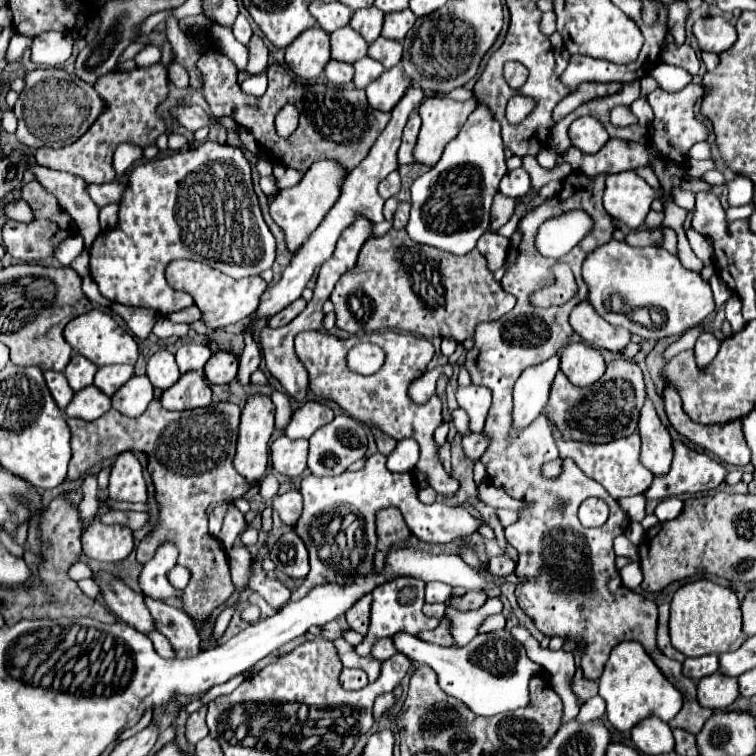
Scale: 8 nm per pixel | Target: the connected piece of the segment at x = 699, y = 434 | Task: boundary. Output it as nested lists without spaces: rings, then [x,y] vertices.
[[[664,389],[664,407],[670,423],[684,437],[712,451],[716,457],[730,465],[744,467],[750,463],[750,453],[740,429],[740,421],[730,421],[724,425],[698,425],[688,415],[684,415],[676,389]]]

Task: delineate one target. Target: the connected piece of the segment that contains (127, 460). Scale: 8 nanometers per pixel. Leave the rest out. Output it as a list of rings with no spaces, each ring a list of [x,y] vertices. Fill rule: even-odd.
[[[126,451],[120,453],[110,469],[110,485],[108,485],[110,499],[116,501],[146,501],[146,481],[142,475],[140,461],[134,453]]]

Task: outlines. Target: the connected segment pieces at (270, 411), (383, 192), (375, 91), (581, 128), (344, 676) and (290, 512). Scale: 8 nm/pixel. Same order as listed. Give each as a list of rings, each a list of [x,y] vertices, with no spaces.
[[[264,395],[246,401],[240,415],[234,469],[248,481],[258,483],[268,465],[268,441],[274,431],[274,403]]]
[[[398,171],[390,173],[390,175],[378,185],[378,193],[380,193],[382,199],[394,197],[398,191],[400,191],[400,173],[398,173]]]
[[[398,65],[386,69],[376,81],[366,87],[368,103],[380,111],[392,111],[410,85],[412,81],[402,73]]]
[[[594,117],[576,119],[568,129],[568,137],[572,147],[580,149],[582,153],[598,153],[598,149],[610,139],[606,129]]]
[[[342,669],[340,683],[344,689],[362,689],[368,685],[368,677],[362,669]]]
[[[292,489],[292,491],[286,491],[282,495],[276,495],[274,501],[272,501],[272,507],[278,511],[280,519],[294,527],[302,515],[302,495],[298,489]]]

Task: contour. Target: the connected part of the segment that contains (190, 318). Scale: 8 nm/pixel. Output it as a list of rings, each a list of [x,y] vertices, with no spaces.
[[[192,305],[192,307],[186,307],[182,311],[170,313],[168,319],[174,323],[194,323],[194,321],[200,321],[200,311],[196,309],[196,305]]]

